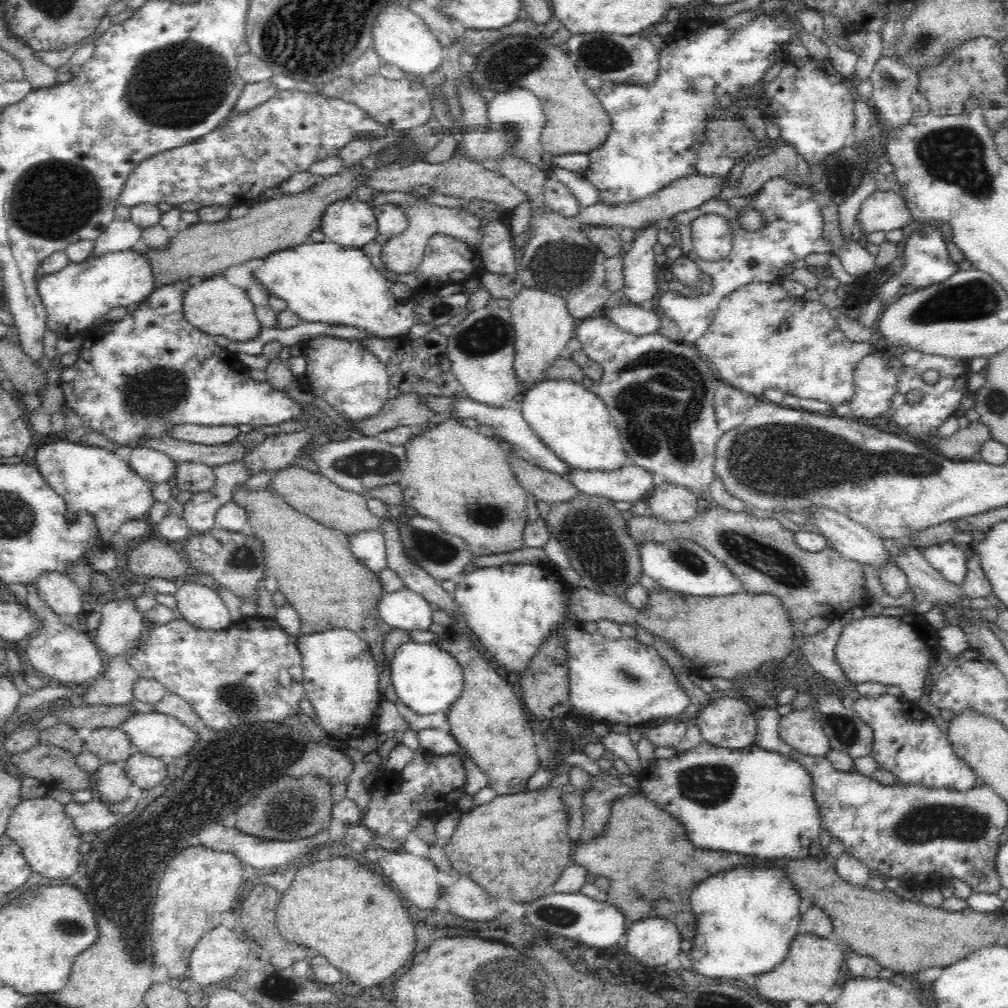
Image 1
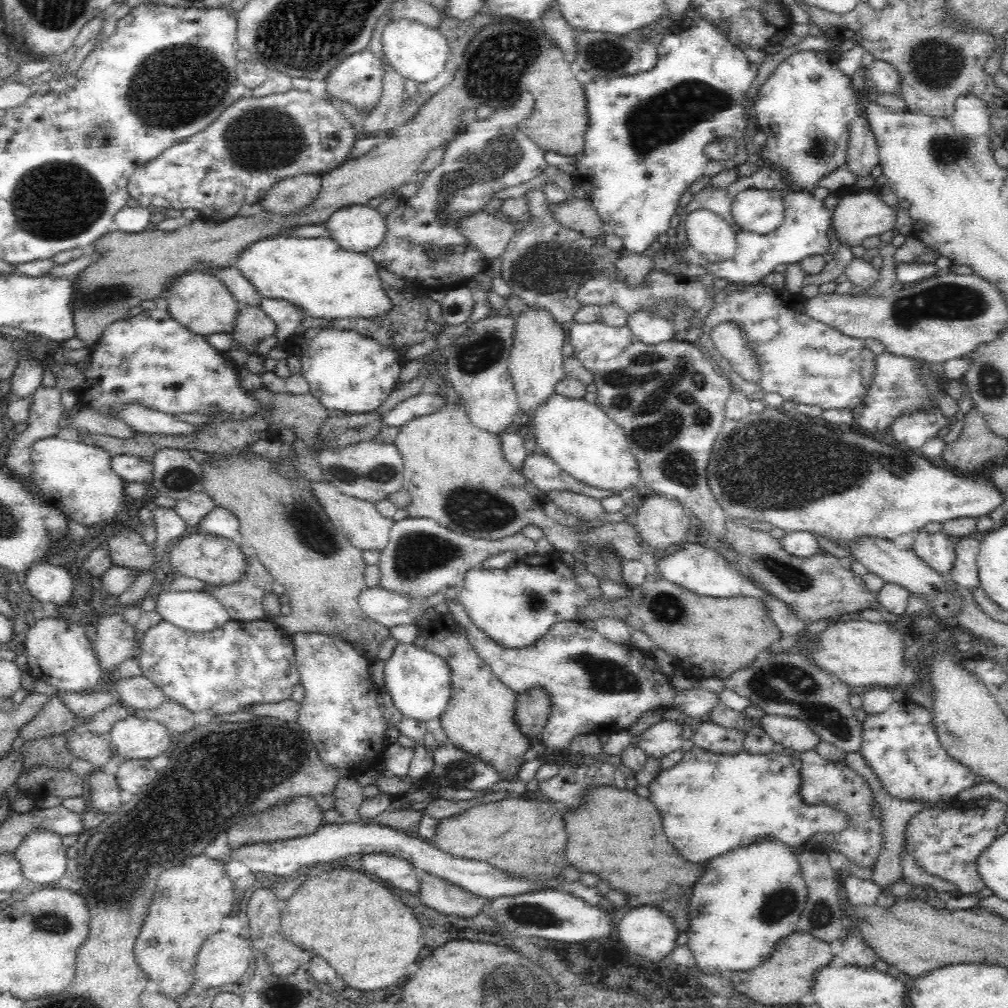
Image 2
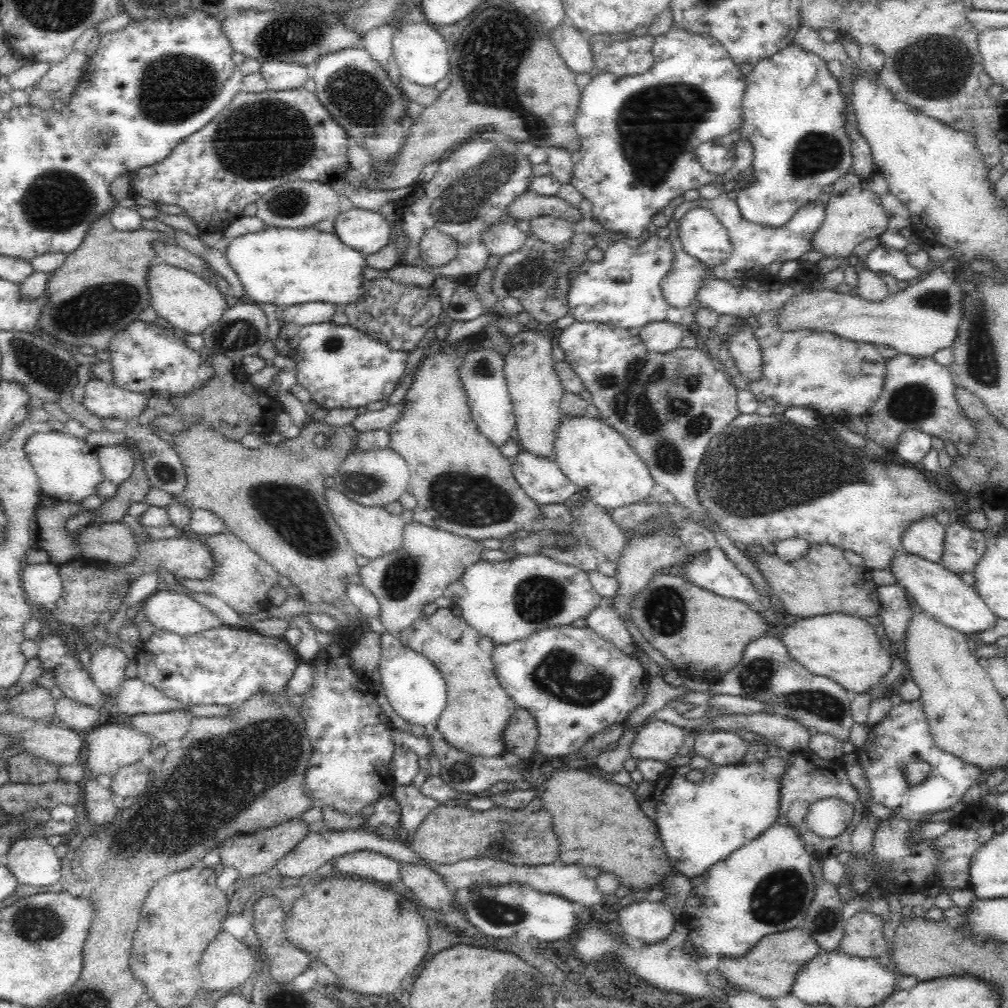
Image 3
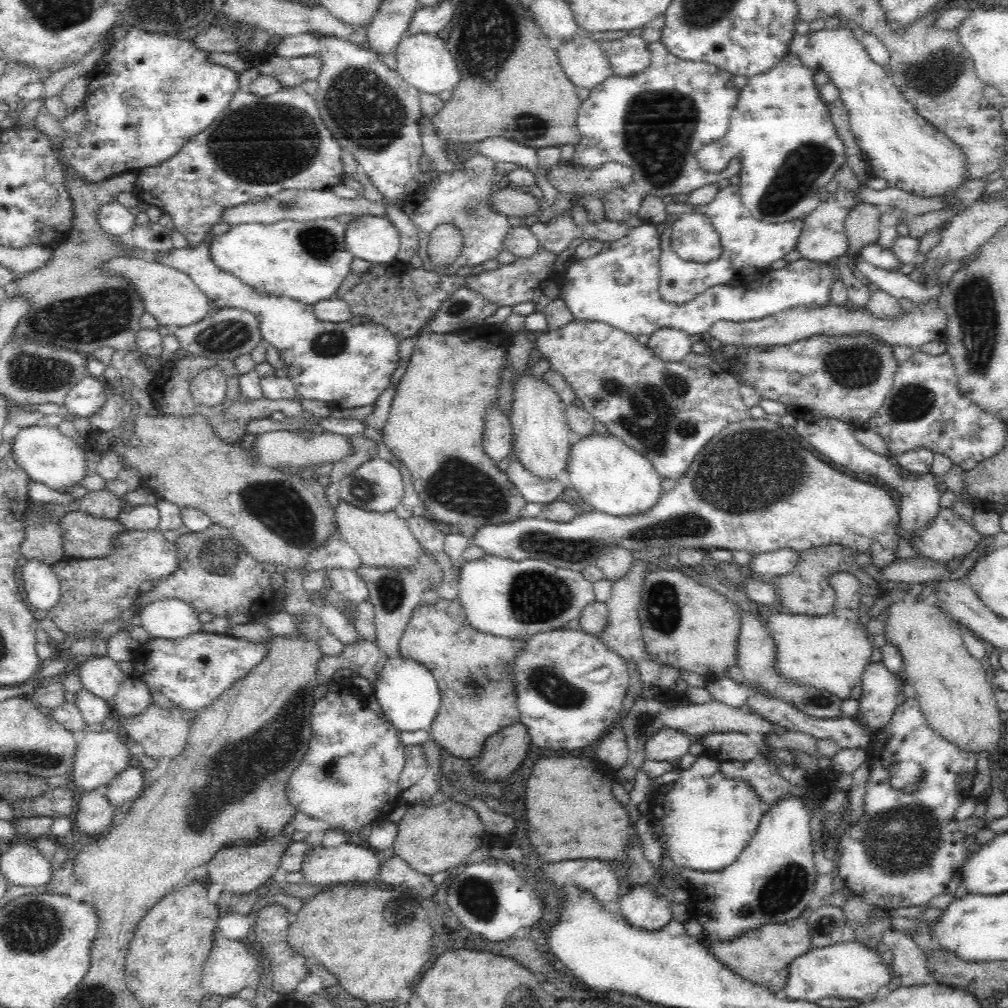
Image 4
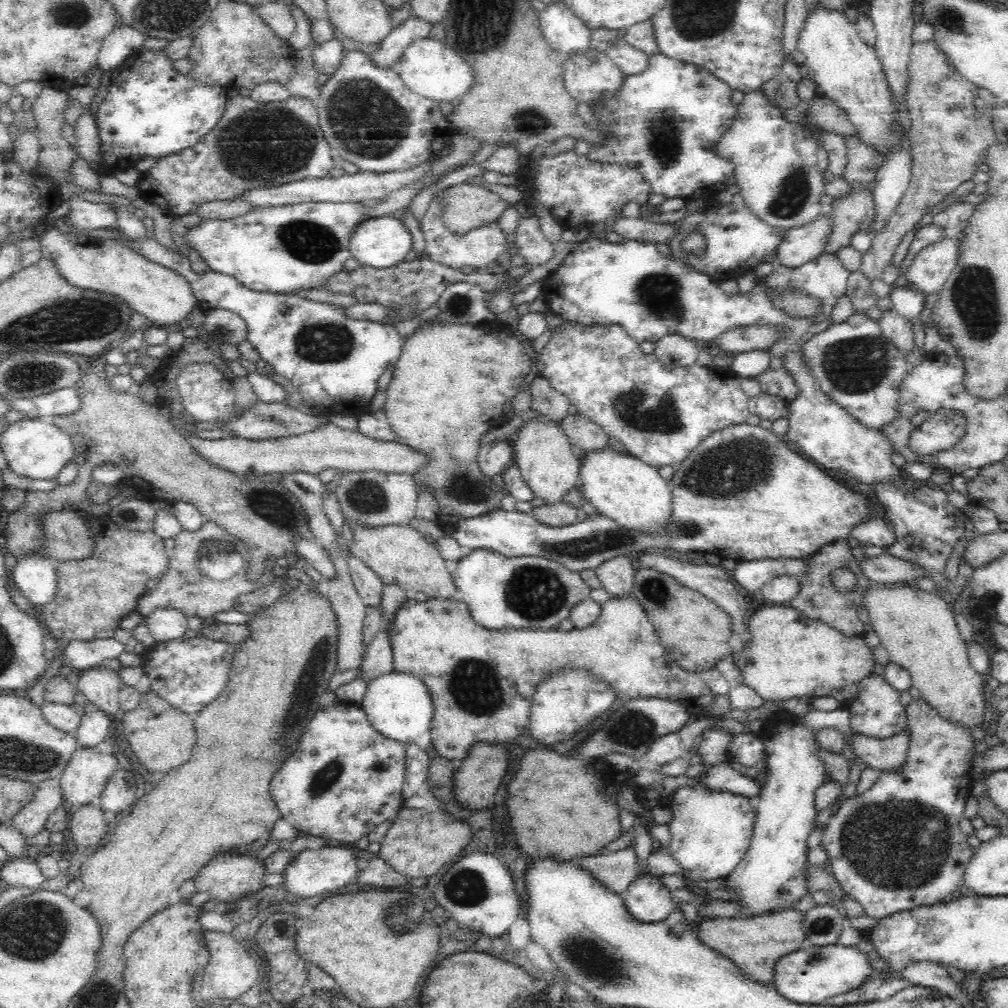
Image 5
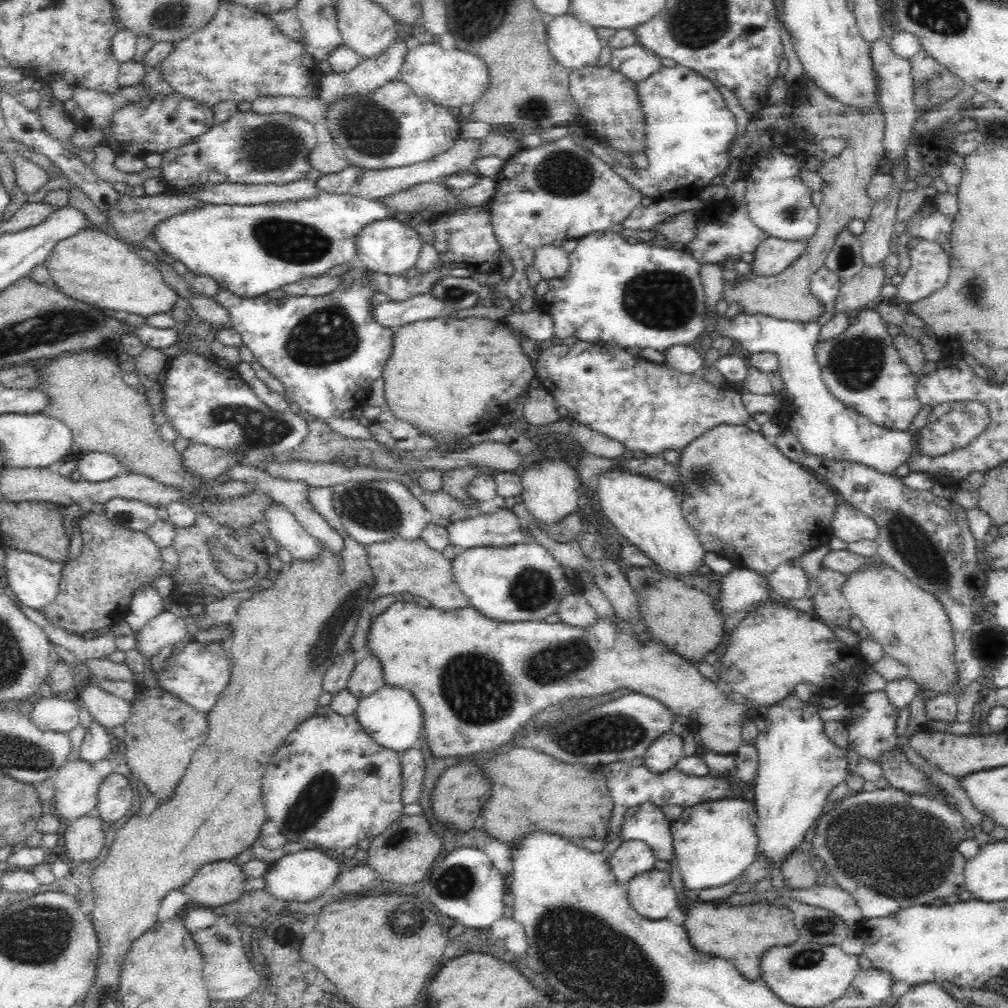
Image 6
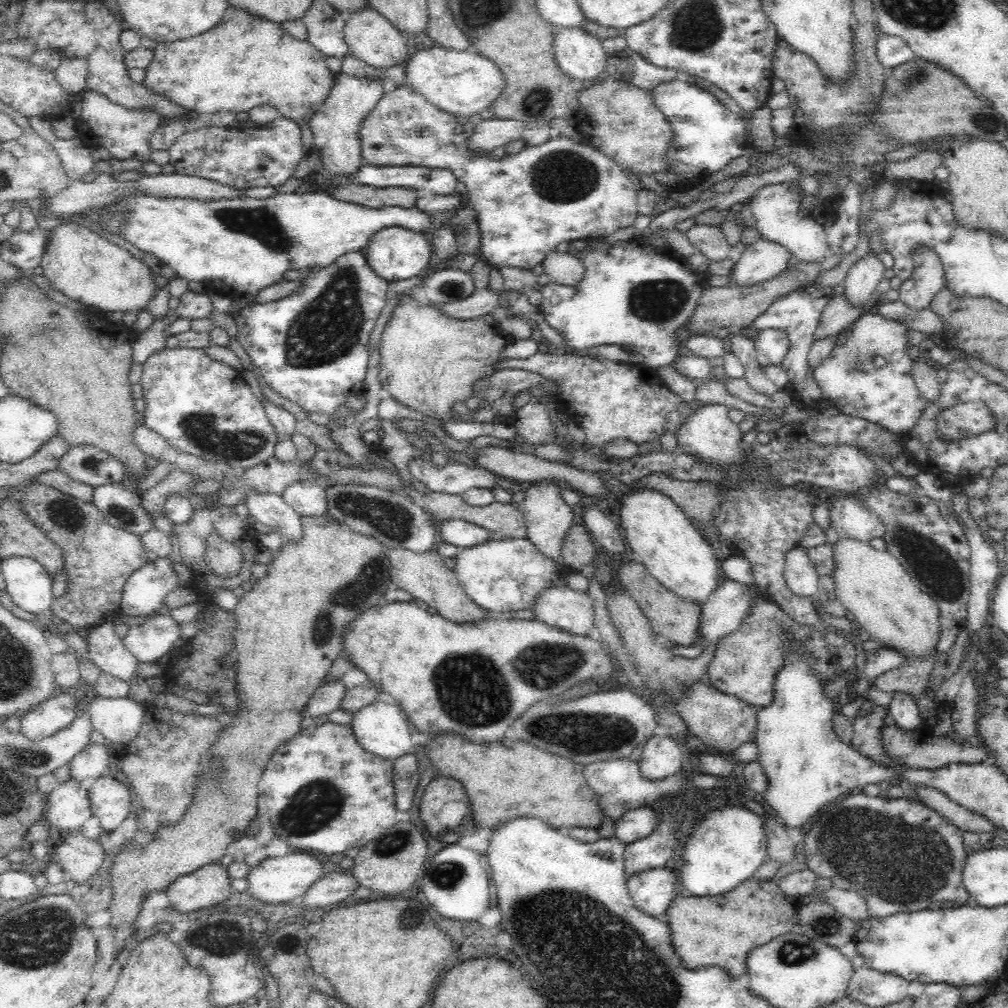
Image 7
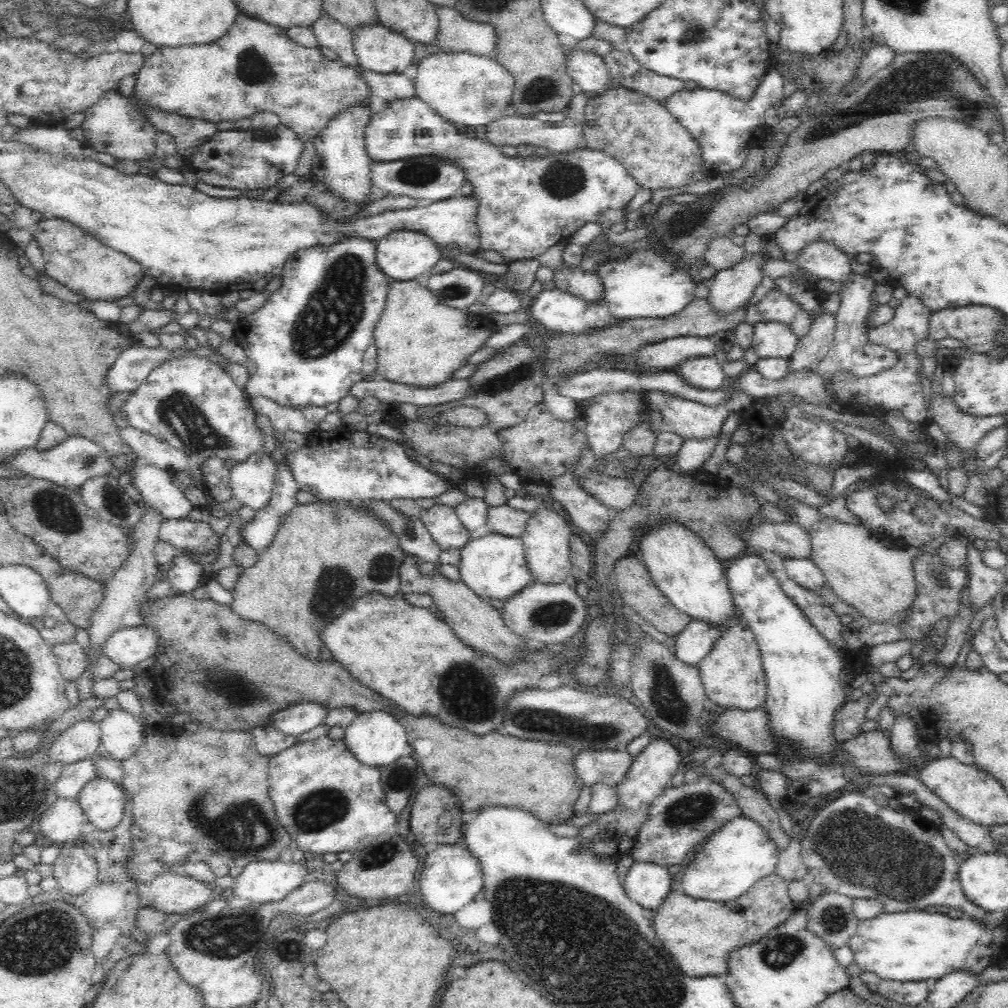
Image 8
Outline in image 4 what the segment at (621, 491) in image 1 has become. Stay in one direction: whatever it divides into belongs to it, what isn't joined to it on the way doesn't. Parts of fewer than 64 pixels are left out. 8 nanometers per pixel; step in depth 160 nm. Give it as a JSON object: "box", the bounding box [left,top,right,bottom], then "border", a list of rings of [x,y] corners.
{"box":[506,458,565,504],"border":[[[511,458],[506,473],[510,482],[527,502],[549,504],[557,501],[558,496],[563,494],[565,478],[558,481],[542,481],[540,477],[530,475],[530,471],[527,471],[516,458]]]}

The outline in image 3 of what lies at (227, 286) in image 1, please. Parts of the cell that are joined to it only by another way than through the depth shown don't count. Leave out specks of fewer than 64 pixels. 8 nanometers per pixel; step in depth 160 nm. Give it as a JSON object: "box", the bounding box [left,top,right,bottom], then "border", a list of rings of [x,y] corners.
{"box":[146,261,231,334],"border":[[[156,261],[146,270],[146,284],[150,291],[151,307],[157,316],[161,316],[178,331],[200,334],[206,326],[220,320],[222,312],[231,303],[214,285],[204,278],[166,263]]]}

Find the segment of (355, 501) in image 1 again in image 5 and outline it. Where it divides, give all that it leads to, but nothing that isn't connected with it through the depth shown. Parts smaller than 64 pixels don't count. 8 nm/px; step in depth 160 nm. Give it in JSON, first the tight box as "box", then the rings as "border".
{"box":[350,525,459,599],"border":[[[352,525],[351,527],[354,536],[350,552],[357,559],[364,561],[364,564],[370,567],[385,585],[398,585],[409,593],[423,592],[428,598],[454,599],[454,597],[459,596],[457,586],[453,581],[453,575],[447,569],[437,545],[427,540],[415,528],[410,525],[388,525],[375,529],[362,527],[362,525]]]}

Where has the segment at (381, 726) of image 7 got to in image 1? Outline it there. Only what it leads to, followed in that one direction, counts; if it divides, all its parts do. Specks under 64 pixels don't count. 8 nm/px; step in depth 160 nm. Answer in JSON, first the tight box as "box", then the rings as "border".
{"box":[388,642,464,714],"border":[[[406,642],[395,651],[392,660],[389,661],[388,675],[391,680],[392,689],[395,690],[397,698],[402,700],[406,707],[416,714],[434,714],[435,712],[447,713],[450,706],[464,688],[464,677],[462,667],[458,661],[448,652],[439,650],[434,643]]]}

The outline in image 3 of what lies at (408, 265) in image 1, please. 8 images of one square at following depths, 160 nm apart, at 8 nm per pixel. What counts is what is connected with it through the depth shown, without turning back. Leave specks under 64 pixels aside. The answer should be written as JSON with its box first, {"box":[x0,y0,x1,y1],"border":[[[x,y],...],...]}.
{"box":[483,221,528,257],"border":[[[498,221],[487,228],[483,234],[483,241],[490,254],[503,257],[520,250],[528,235],[518,229],[513,221],[509,223]]]}

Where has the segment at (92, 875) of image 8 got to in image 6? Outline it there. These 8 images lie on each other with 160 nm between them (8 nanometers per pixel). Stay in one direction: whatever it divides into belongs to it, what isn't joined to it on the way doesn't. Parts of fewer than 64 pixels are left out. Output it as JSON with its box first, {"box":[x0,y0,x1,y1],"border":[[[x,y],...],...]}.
{"box":[64,813,105,862],"border":[[[95,813],[77,818],[64,832],[68,862],[94,861],[105,846],[103,822]]]}

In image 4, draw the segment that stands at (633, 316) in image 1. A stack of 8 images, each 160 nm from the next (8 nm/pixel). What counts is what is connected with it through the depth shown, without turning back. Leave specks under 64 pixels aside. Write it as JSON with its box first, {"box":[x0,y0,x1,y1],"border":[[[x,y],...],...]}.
{"box":[647,328,691,362],"border":[[[673,328],[655,330],[647,347],[664,362],[682,362],[691,352],[690,335]]]}

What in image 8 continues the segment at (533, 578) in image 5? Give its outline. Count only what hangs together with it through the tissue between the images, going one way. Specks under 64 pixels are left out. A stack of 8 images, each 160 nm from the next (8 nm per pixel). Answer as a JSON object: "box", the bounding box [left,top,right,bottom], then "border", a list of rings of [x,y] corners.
{"box":[459,531,532,601],"border":[[[496,531],[485,536],[472,537],[461,548],[459,572],[461,580],[485,600],[489,596],[504,601],[532,583],[528,565],[524,560],[521,537],[510,537]]]}

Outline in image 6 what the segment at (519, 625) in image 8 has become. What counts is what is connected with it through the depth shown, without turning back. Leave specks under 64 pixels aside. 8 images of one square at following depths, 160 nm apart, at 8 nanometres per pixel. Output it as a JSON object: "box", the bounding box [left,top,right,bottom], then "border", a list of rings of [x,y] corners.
{"box":[554,592,599,628],"border":[[[581,592],[566,594],[560,600],[560,604],[554,613],[560,617],[562,623],[576,628],[586,628],[599,619],[596,611]]]}

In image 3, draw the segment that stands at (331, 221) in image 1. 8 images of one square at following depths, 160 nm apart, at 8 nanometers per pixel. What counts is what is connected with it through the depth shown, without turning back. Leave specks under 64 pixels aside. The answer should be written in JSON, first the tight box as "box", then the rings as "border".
{"box":[334,207,391,255],"border":[[[352,207],[334,219],[340,240],[363,255],[376,254],[390,242],[391,224],[378,211]]]}

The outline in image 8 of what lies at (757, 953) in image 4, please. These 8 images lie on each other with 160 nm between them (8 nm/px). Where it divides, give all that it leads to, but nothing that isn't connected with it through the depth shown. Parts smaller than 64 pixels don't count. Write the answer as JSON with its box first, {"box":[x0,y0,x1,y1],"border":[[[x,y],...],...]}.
{"box":[650,873,803,978],"border":[[[774,873],[761,878],[748,892],[730,902],[699,900],[684,894],[677,887],[673,887],[664,899],[658,909],[652,910],[650,918],[656,936],[674,956],[681,971],[694,978],[716,977],[728,972],[726,960],[730,950],[758,942],[803,906],[790,899],[788,883]]]}

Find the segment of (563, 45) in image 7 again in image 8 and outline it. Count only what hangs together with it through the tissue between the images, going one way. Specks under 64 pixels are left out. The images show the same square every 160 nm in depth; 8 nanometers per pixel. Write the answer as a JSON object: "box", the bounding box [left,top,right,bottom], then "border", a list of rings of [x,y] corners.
{"box":[565,50,613,97],"border":[[[573,50],[565,61],[575,88],[589,97],[599,95],[613,85],[603,57],[590,51]]]}

